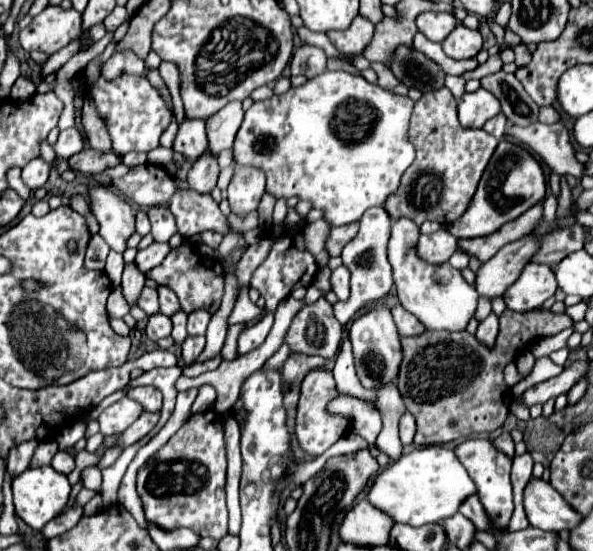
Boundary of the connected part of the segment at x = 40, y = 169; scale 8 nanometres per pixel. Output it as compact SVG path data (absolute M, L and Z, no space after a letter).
M39 156L39 158L33 158L33 160L23 168L21 178L23 178L25 186L29 186L31 190L37 190L37 188L41 188L41 186L47 182L49 170L51 170L51 164L47 164L47 162Z

